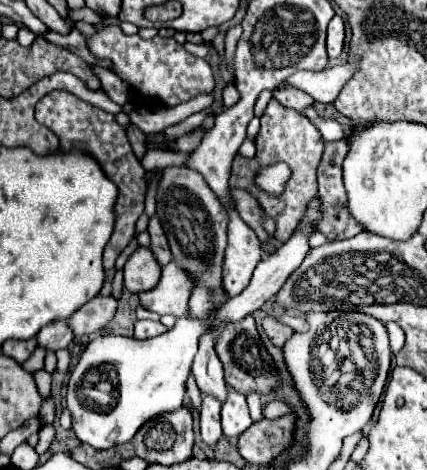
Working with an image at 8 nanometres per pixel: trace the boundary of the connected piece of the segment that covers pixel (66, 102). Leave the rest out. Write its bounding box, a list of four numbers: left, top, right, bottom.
[36,90,146,270]

